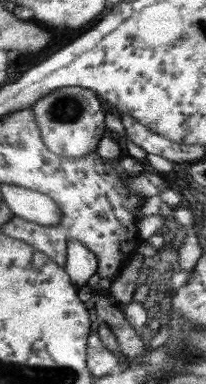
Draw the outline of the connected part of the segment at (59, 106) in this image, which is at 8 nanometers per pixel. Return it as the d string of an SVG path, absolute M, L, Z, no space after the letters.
M67 86L58 88L31 106L35 122L47 149L57 156L81 158L96 152L101 137L106 133L105 110L100 99L87 88Z

